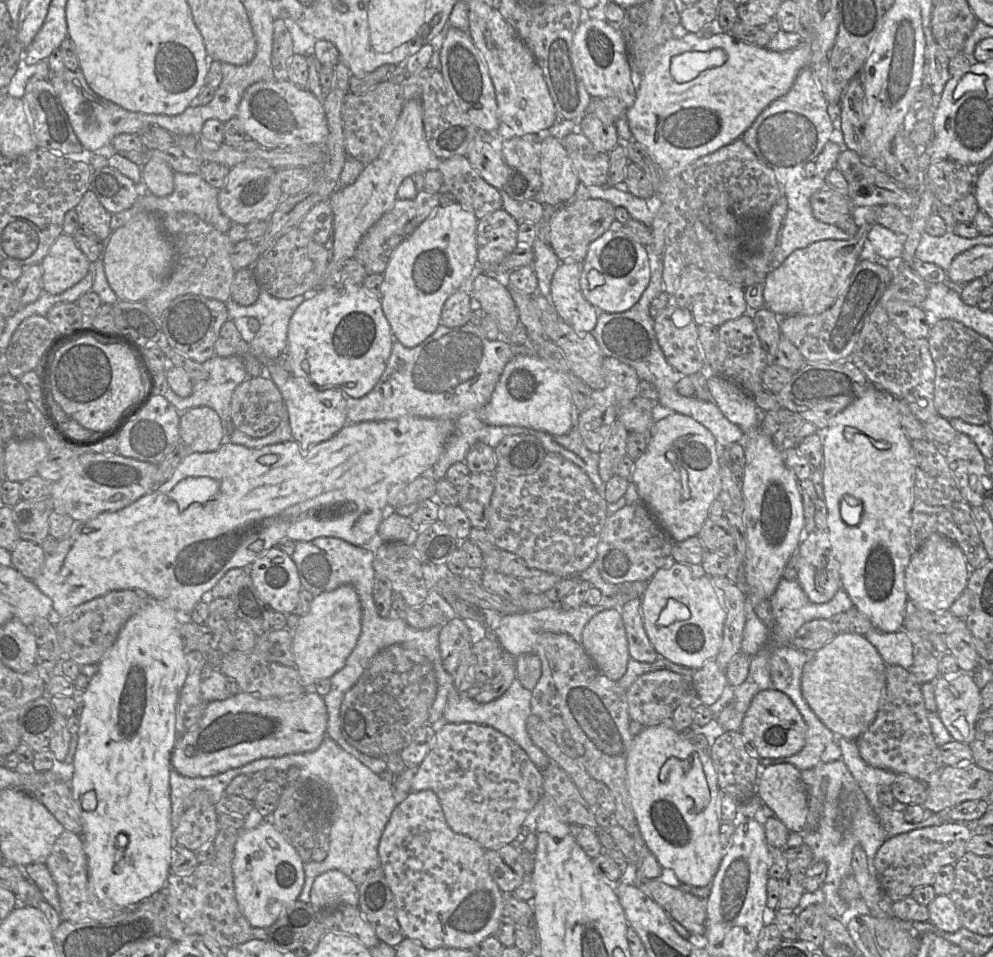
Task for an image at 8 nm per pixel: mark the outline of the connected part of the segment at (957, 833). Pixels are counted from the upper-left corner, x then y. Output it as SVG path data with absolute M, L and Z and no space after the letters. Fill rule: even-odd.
M943 823L942 825L915 829L887 838L874 858L874 867L884 898L890 902L900 901L911 896L915 888L932 885L943 866L955 864L967 852L966 845L971 836L972 831L965 825Z

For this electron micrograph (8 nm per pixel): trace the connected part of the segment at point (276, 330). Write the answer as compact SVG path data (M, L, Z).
M261 289L257 301L249 306L243 306L230 298L225 302L230 320L239 317L254 317L260 323L258 332L249 343L251 352L265 365L265 362L275 361L275 359L287 349L287 332L291 316L296 308L305 300L314 296L313 291L308 291L303 295L291 299L281 299L270 295Z

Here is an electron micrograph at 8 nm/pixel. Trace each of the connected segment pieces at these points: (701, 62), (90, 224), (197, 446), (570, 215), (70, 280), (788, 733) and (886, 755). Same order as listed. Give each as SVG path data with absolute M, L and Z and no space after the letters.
M722 49L685 52L672 59L670 73L677 83L685 83L709 68L722 66L727 59L728 56Z
M87 190L74 208L81 228L95 233L104 240L112 232L110 222L112 214L101 204L92 190Z
M208 406L191 408L180 416L180 440L191 452L213 452L225 442L224 422Z
M578 199L569 204L559 206L549 220L549 244L561 262L584 261L590 243L598 239L611 227L616 227L615 208L610 202L603 199Z
M60 234L41 261L43 290L60 294L80 282L91 262L71 235Z
M773 687L758 692L752 698L743 718L740 732L748 743L752 755L759 759L780 758L792 756L804 747L807 725L790 697Z
M899 665L886 666L886 680L876 719L856 740L860 756L872 767L907 774L929 785L933 775L947 765L940 761L939 746L931 731L921 684L908 669Z

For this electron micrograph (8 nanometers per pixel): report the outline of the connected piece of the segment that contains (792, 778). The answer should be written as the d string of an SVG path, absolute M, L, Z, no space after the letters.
M789 763L767 766L758 779L757 793L790 832L804 831L808 800L801 770Z

